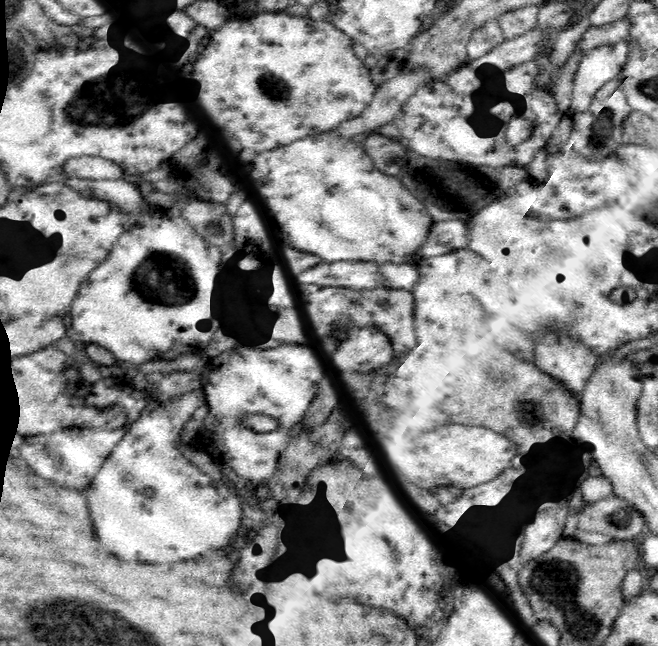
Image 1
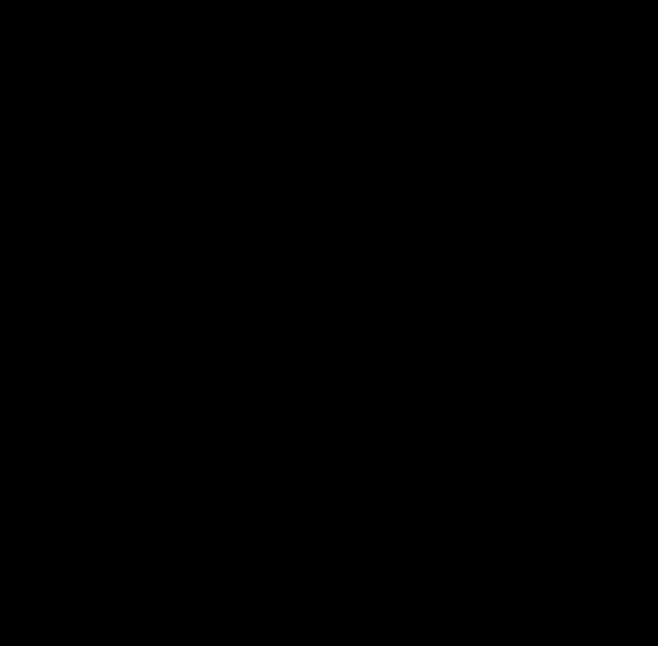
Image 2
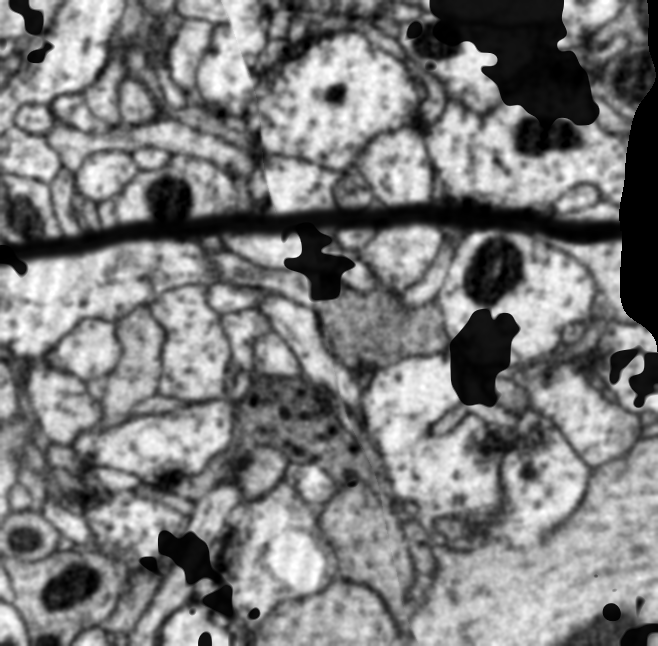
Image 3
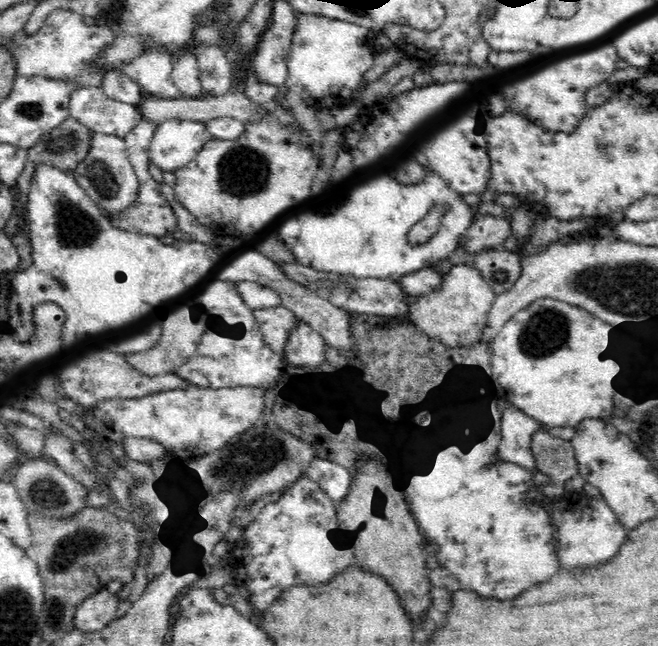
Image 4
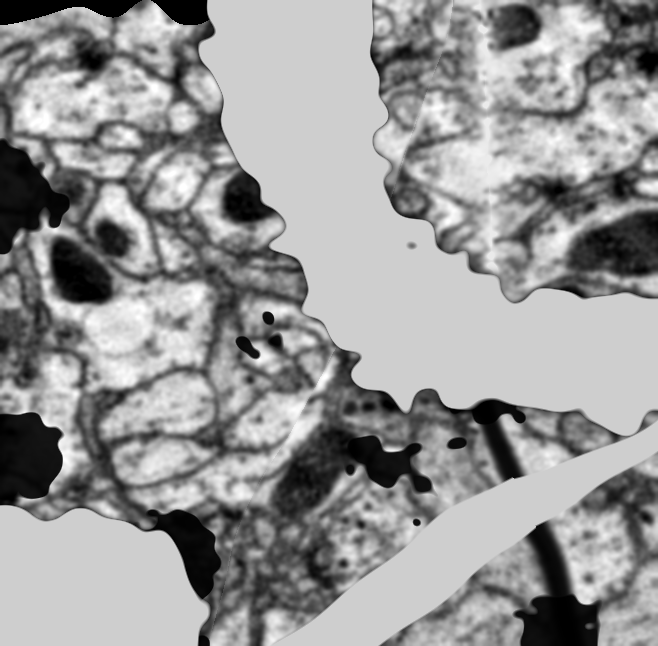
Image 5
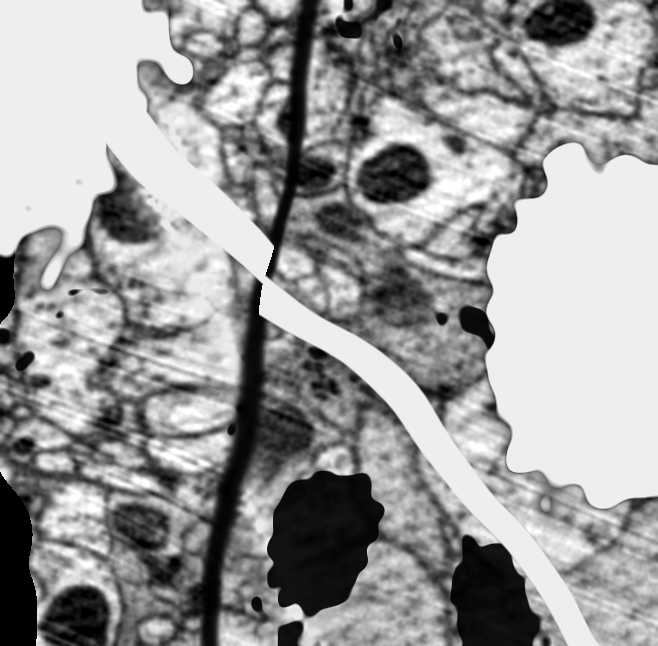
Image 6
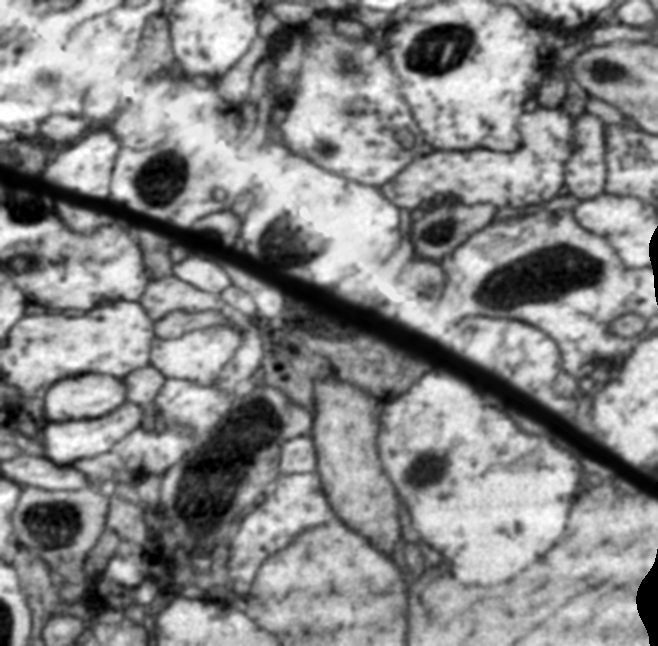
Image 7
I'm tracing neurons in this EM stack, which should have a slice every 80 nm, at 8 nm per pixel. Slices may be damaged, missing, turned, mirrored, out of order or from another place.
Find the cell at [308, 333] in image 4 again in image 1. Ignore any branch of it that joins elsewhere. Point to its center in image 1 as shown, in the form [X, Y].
[363, 351]

